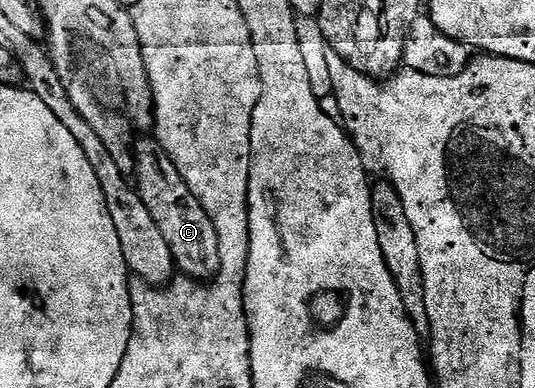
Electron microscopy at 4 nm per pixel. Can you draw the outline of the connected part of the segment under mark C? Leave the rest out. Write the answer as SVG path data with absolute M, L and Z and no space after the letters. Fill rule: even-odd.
M152 136L137 137L134 143L136 168L134 185L142 196L142 204L146 204L151 218L162 231L166 245L170 247L170 256L174 256L176 269L183 277L193 280L212 280L220 271L220 249L218 248L218 232L214 228L214 220L198 204L198 196L190 192L188 181L179 165L170 160L170 156L161 148Z

